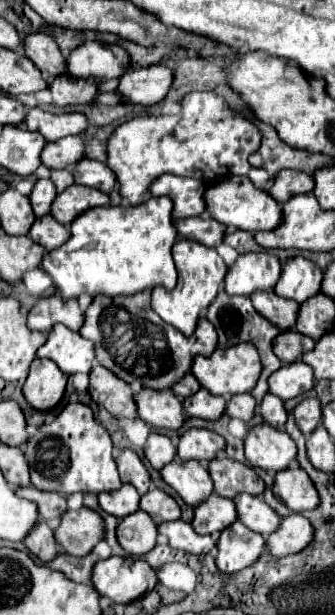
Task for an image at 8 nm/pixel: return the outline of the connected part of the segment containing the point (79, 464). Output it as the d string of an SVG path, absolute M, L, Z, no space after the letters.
M69 403L65 409L55 417L53 423L43 425L33 437L25 443L25 459L29 463L31 471L31 485L41 491L57 491L63 495L81 491L81 493L103 493L103 491L115 491L121 487L121 479L117 473L117 465L113 459L113 445L109 439L107 429L97 421L95 413L85 403Z

